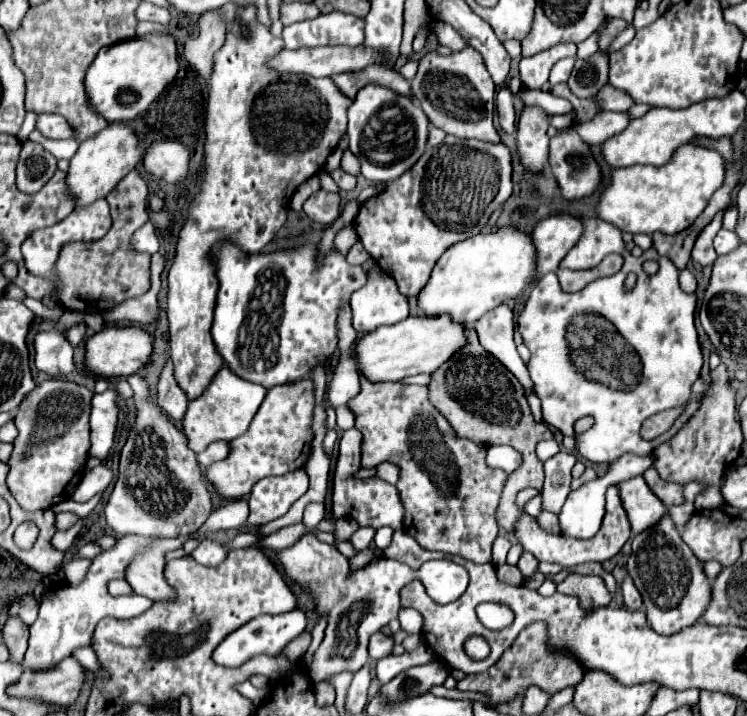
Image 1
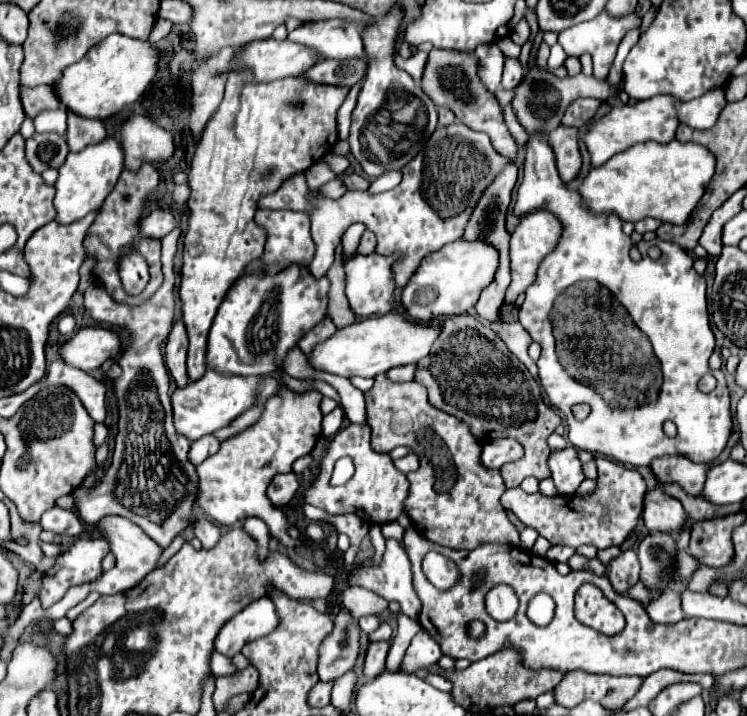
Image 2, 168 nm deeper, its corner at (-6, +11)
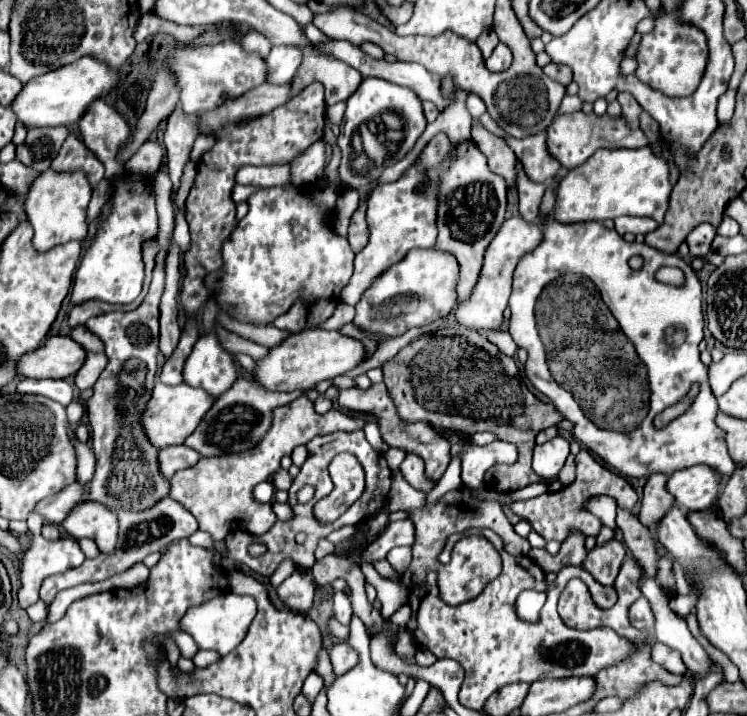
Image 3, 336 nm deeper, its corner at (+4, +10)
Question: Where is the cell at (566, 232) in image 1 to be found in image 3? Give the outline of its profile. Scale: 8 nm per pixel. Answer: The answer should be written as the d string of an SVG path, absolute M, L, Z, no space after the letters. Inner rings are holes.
M520 215L504 221L504 225L500 227L500 233L492 239L490 247L486 249L484 269L480 273L476 291L472 293L472 297L468 301L458 301L456 319L460 321L460 325L464 325L468 329L478 329L478 331L490 331L490 329L500 327L502 313L508 307L508 299L512 293L512 273L516 269L516 263L524 253L534 249L540 243L540 239L542 239L540 227L536 223L524 221Z

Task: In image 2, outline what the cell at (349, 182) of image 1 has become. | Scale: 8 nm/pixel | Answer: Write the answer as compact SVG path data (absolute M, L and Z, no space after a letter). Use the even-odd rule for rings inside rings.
M334 152L326 154L322 160L330 166L330 170L334 170L334 174L336 174L336 176L342 176L342 172L350 166L350 162L348 162L348 158L346 158L346 156L340 156L340 154L334 154Z

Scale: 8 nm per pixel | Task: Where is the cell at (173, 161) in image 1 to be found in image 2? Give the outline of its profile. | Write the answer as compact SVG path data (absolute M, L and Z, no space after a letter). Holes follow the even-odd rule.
M132 114L120 124L118 130L126 170L134 172L144 162L166 160L174 154L176 146L172 134L142 114Z

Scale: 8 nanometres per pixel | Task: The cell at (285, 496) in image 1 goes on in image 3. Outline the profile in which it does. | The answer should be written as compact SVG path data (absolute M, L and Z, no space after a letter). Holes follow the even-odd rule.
M264 481L264 483L256 485L254 497L256 497L256 501L260 501L260 503L270 503L272 497L274 497L274 485L272 485L270 481Z

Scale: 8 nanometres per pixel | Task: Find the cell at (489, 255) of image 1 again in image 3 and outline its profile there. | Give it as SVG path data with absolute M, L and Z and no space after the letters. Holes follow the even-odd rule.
M412 249L400 265L388 269L356 305L354 325L368 333L382 333L388 337L404 335L412 327L424 327L440 317L446 317L458 301L458 261L452 253L438 249Z

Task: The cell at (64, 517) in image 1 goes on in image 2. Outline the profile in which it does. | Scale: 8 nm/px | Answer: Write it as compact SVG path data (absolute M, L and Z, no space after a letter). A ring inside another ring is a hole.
M50 508L48 512L42 514L40 518L42 530L50 530L60 536L80 536L84 532L84 526L74 510L62 510L62 508Z

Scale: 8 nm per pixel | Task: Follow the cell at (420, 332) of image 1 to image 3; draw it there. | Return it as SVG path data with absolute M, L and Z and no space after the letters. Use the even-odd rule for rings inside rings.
M304 329L282 341L282 345L272 347L266 359L256 361L258 369L254 373L254 379L260 381L266 389L276 389L276 391L310 389L316 387L320 381L334 379L338 375L352 371L366 359L368 359L368 347L358 339L346 337L340 331Z

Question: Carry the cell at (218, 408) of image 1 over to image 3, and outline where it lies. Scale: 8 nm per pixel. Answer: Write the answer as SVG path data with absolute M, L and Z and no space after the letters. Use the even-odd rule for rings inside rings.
M156 381L152 389L152 399L148 403L148 413L144 413L144 429L148 429L148 437L152 437L152 443L156 443L160 449L168 445L180 445L188 435L194 433L204 415L212 409L214 401L216 397L212 397L200 387L192 387L188 383L168 387Z

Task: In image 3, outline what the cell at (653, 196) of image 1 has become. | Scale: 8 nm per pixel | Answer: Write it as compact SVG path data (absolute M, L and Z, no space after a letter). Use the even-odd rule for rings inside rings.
M652 147L600 149L584 165L570 169L560 181L554 217L560 223L580 223L640 215L662 223L670 207L672 187L670 163L656 155Z

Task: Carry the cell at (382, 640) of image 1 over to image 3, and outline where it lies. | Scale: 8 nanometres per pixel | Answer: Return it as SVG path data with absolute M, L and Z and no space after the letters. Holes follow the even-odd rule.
M336 591L336 593L334 593L334 617L336 617L342 625L348 625L350 619L352 619L350 599L348 599L342 591Z

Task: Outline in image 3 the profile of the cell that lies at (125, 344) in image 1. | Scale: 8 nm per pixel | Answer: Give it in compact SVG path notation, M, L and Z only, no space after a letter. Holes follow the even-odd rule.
M54 335L20 359L18 375L32 379L64 379L78 373L86 361L86 349L68 335Z

